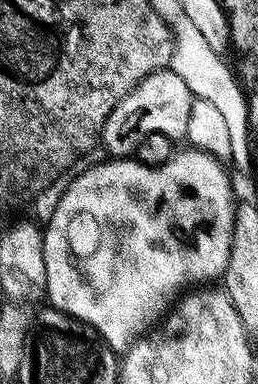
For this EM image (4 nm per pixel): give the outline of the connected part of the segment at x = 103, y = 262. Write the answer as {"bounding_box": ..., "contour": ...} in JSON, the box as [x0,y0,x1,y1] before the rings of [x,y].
{"bounding_box":[43,150,235,353],"contour":[[[178,150],[173,158],[168,159],[161,167],[145,167],[133,157],[113,157],[108,161],[102,161],[93,167],[89,167],[82,175],[70,182],[69,187],[62,193],[62,199],[55,206],[54,215],[44,224],[45,244],[43,245],[43,257],[47,265],[45,290],[48,302],[53,302],[50,304],[56,310],[65,312],[73,319],[83,321],[88,327],[93,327],[100,333],[101,339],[112,351],[118,353],[128,351],[150,328],[162,322],[163,316],[174,306],[175,300],[186,289],[192,288],[194,285],[204,284],[201,283],[204,279],[213,279],[216,275],[217,278],[224,276],[225,266],[229,260],[231,237],[233,236],[233,208],[235,206],[233,187],[229,183],[217,183],[221,179],[222,167],[218,160],[205,151],[188,150]]]}

